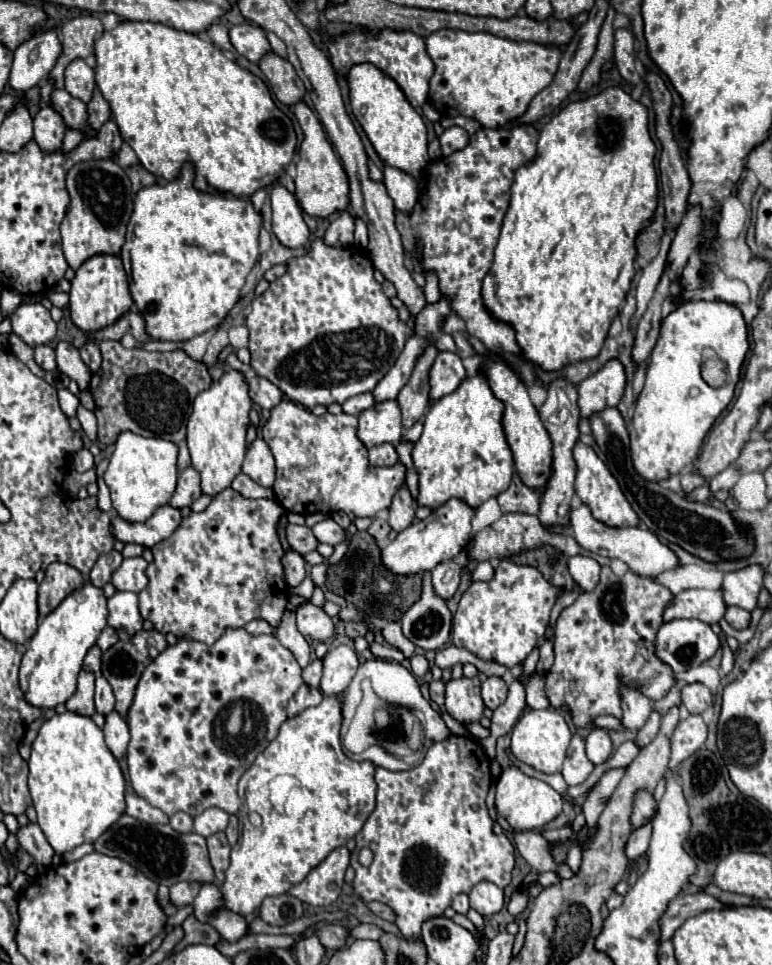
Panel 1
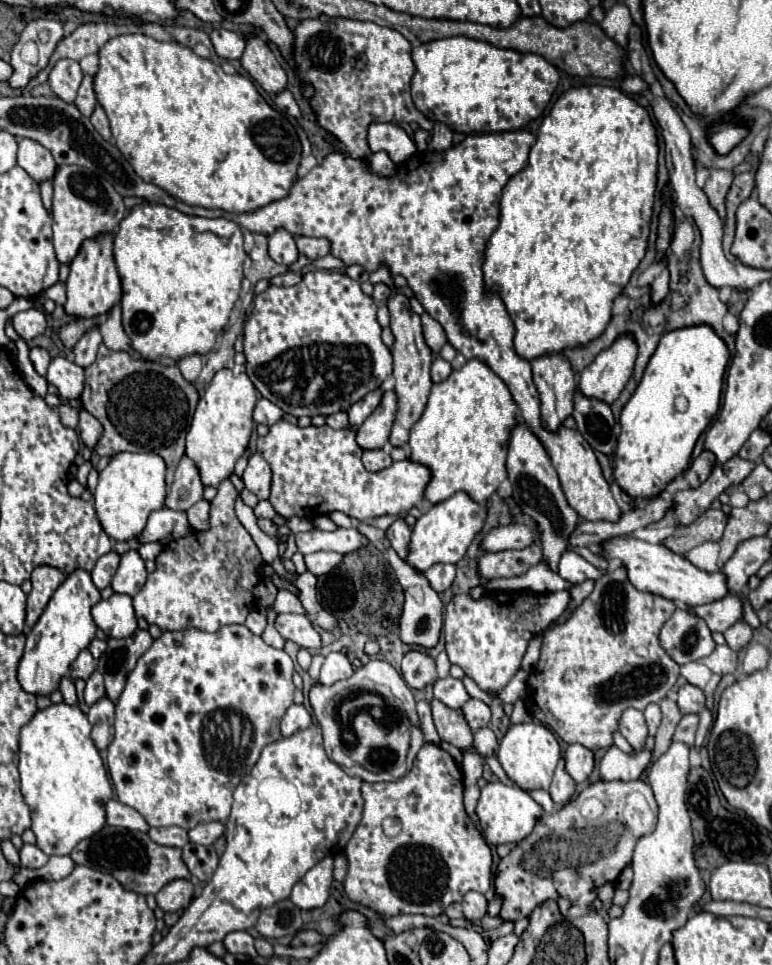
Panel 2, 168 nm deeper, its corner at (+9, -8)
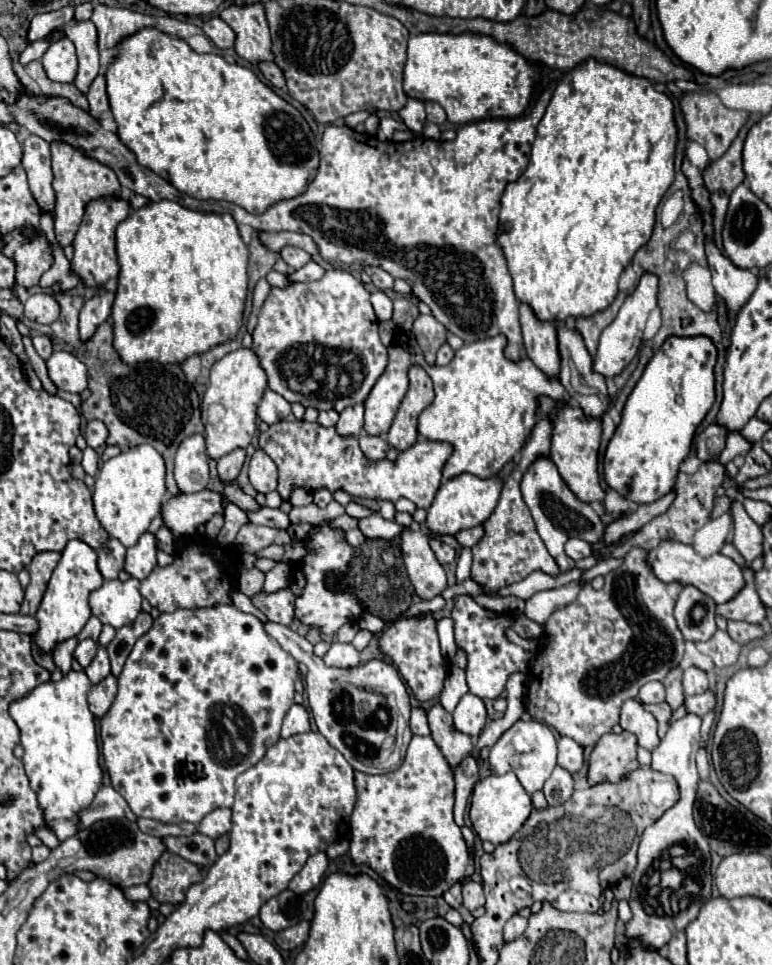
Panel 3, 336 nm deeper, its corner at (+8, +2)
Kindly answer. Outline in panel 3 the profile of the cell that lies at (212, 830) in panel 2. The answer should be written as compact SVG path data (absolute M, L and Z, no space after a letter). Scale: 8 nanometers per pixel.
M216 808L208 816L204 816L204 820L198 824L198 832L216 840L230 832L230 816L230 808Z

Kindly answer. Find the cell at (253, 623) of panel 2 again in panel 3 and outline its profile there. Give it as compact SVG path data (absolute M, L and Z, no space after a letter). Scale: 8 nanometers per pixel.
M278 562L268 574L266 574L266 582L264 582L264 592L276 592L288 586L290 580L290 568L284 562Z

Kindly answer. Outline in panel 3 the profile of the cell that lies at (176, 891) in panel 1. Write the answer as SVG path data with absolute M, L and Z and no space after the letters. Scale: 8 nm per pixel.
M166 850L152 868L148 888L152 892L152 898L158 900L160 904L162 902L180 904L186 896L186 890L200 880L202 872L196 864Z

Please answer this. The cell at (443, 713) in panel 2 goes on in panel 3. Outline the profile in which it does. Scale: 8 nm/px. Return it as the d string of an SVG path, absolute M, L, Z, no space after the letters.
M434 704L428 712L428 726L430 726L430 736L436 742L436 746L442 750L442 756L454 770L462 758L470 756L474 746L472 738L454 730L452 726L452 714L448 714L440 704Z

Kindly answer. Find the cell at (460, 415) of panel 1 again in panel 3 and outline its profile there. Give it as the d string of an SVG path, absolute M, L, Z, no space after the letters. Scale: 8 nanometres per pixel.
M410 332L400 333L399 344L412 354L414 364L422 366L434 382L436 398L420 414L418 432L428 440L450 442L454 446L454 452L444 466L444 478L454 478L462 472L480 478L496 476L526 444L526 438L538 420L538 400L542 396L568 400L560 380L546 376L528 356L522 356L516 362L504 356L508 344L504 334L464 344L446 366L428 366Z

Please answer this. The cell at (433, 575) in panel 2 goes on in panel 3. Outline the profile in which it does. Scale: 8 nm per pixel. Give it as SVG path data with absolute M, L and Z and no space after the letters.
M430 540L430 546L438 558L440 564L450 564L454 558L456 558L456 552L452 546L444 544L444 542L438 542L438 540Z

